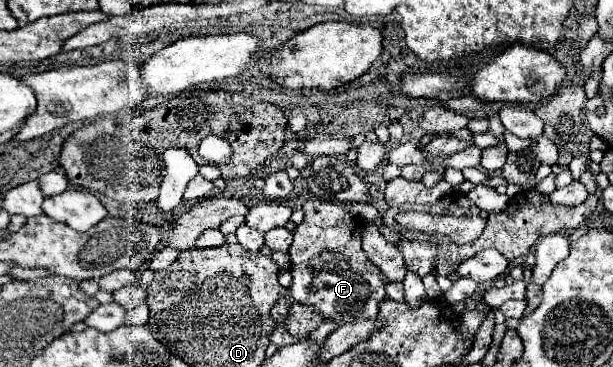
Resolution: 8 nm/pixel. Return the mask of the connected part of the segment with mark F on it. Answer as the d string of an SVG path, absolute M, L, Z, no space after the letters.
M309 199L303 205L305 219L293 231L291 255L291 287L293 301L313 307L323 319L339 325L359 319L377 319L379 301L385 297L385 277L367 259L361 249L361 229L345 209L345 203L327 203Z

